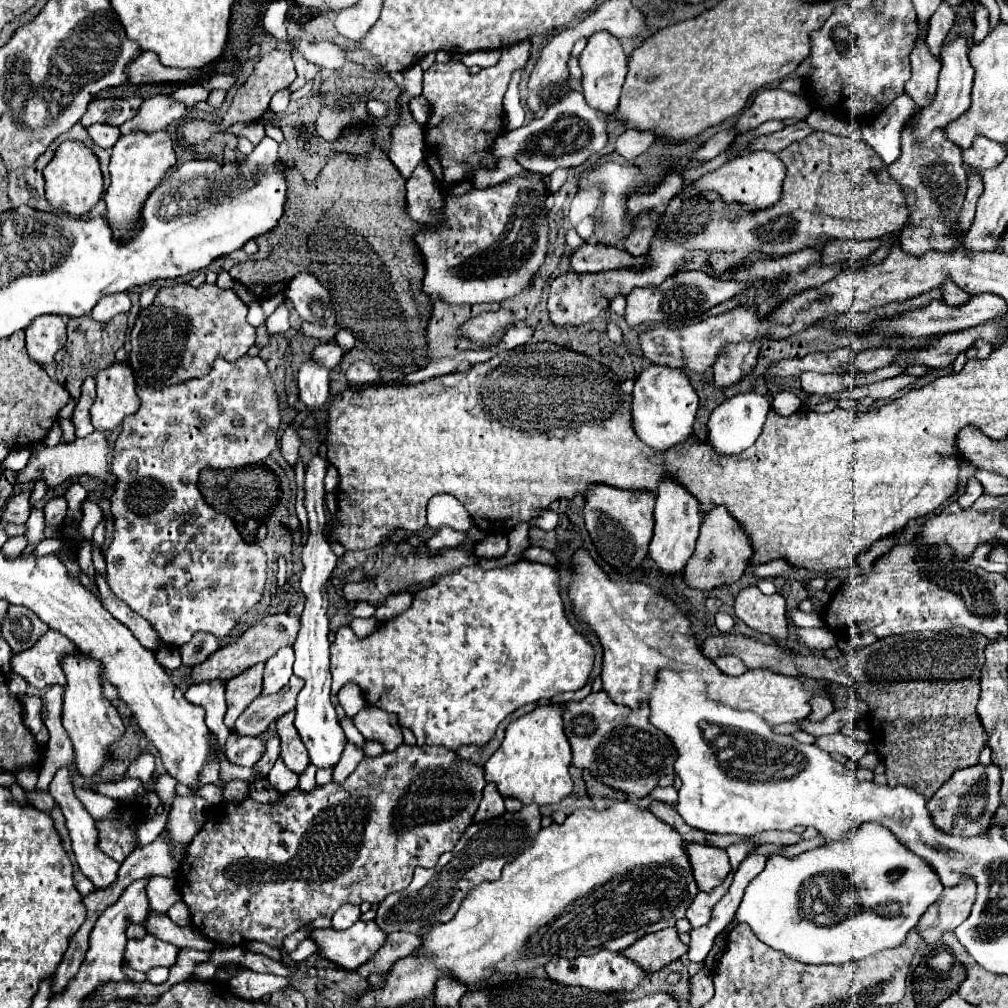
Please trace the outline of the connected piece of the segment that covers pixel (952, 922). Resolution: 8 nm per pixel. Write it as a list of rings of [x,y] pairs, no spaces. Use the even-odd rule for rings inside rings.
[[[961,877],[953,887],[945,887],[941,897],[925,911],[925,917],[917,923],[917,929],[927,945],[937,945],[947,931],[955,931],[961,925],[975,901],[977,885],[973,877]]]

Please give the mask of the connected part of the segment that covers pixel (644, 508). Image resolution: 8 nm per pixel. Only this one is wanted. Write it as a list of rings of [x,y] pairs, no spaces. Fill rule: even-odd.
[[[589,485],[585,491],[585,527],[601,555],[601,559],[621,573],[641,567],[653,537],[653,507],[657,493],[653,491],[625,491],[609,485]]]

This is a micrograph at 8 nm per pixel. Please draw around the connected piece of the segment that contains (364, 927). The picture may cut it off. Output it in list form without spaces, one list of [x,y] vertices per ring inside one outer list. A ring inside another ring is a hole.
[[[357,921],[345,931],[331,927],[317,929],[311,935],[325,959],[343,967],[345,971],[357,971],[383,947],[387,933],[377,929],[375,921]]]

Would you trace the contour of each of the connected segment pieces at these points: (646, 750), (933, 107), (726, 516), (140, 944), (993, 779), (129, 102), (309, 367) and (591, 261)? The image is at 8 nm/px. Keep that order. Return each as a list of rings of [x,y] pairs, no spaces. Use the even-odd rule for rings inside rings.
[[[599,691],[589,693],[583,701],[567,703],[563,715],[565,735],[569,737],[573,751],[573,765],[589,769],[593,777],[611,789],[643,799],[659,787],[661,777],[675,773],[673,763],[677,759],[677,749],[673,749],[673,743],[665,733],[651,725],[647,703],[643,703],[641,711],[633,711],[629,707],[615,705],[605,691]]]
[[[955,37],[949,43],[941,45],[941,73],[939,73],[939,83],[937,83],[937,91],[931,99],[931,103],[923,105],[907,123],[907,131],[911,133],[911,137],[915,141],[923,141],[927,137],[931,137],[933,131],[937,129],[945,129],[951,121],[955,121],[957,117],[961,117],[969,105],[971,105],[971,85],[973,85],[973,67],[967,59],[969,53],[969,41],[965,37]]]
[[[723,505],[713,507],[709,513],[703,515],[701,535],[697,539],[695,553],[691,555],[685,567],[687,585],[699,591],[707,591],[719,585],[735,583],[749,569],[751,555],[753,555],[753,547],[749,543],[749,535],[745,533],[745,529],[741,529],[741,523],[735,521],[735,517]]]
[[[147,935],[141,941],[127,941],[125,957],[123,961],[131,965],[137,971],[149,971],[153,967],[171,967],[177,959],[177,947],[171,943],[165,943],[153,935]]]
[[[977,763],[973,767],[955,771],[951,779],[927,803],[927,809],[933,817],[933,823],[943,833],[959,835],[959,837],[973,837],[977,833],[985,833],[985,829],[989,827],[991,815],[1001,805],[999,789],[1001,789],[1001,773],[997,765]]]
[[[141,97],[95,99],[89,103],[85,115],[81,117],[81,125],[89,127],[93,123],[105,123],[105,125],[123,123],[125,119],[131,119],[138,113],[142,102]]]
[[[307,359],[299,369],[299,399],[309,409],[321,409],[329,401],[329,369]]]
[[[583,243],[569,257],[569,265],[577,273],[597,273],[607,269],[623,269],[623,267],[641,267],[645,257],[633,257],[625,249],[609,247],[601,243]]]

